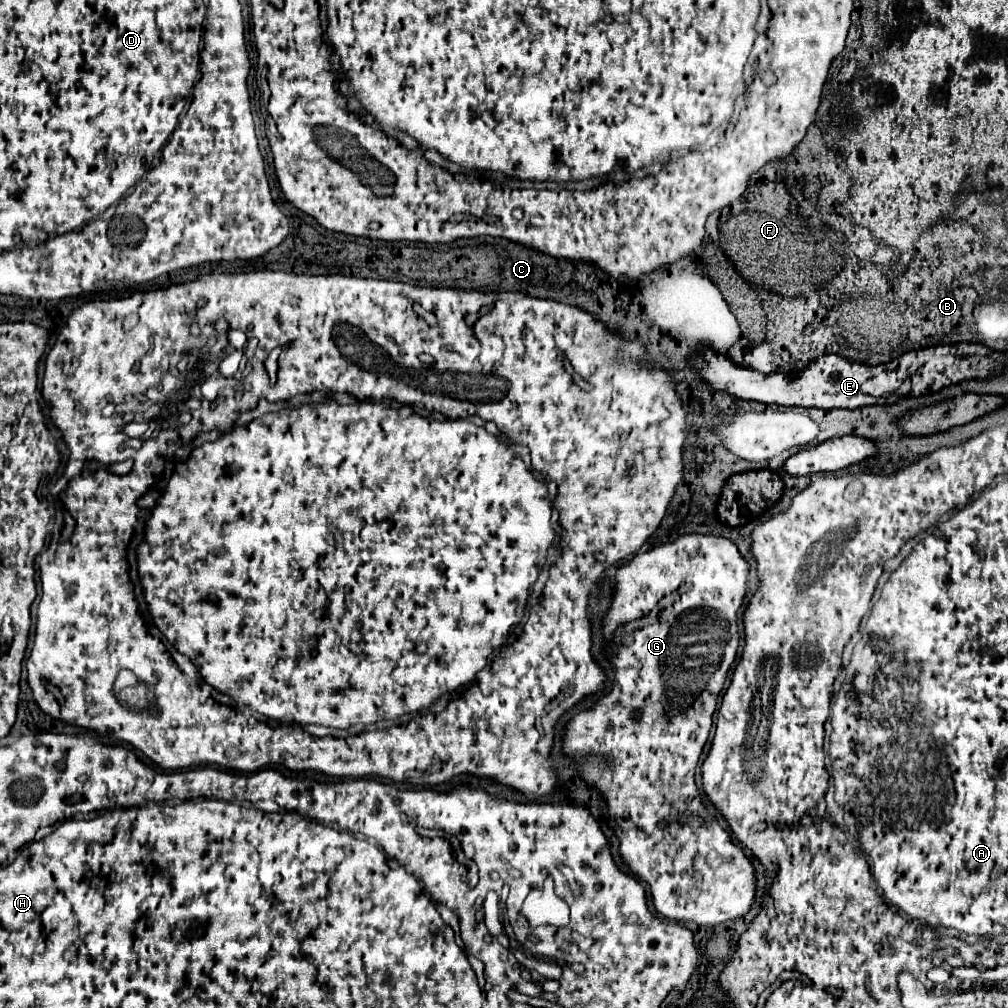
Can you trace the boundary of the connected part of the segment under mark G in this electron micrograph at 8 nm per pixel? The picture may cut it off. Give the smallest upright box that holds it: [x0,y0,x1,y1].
[561,533,755,927]

